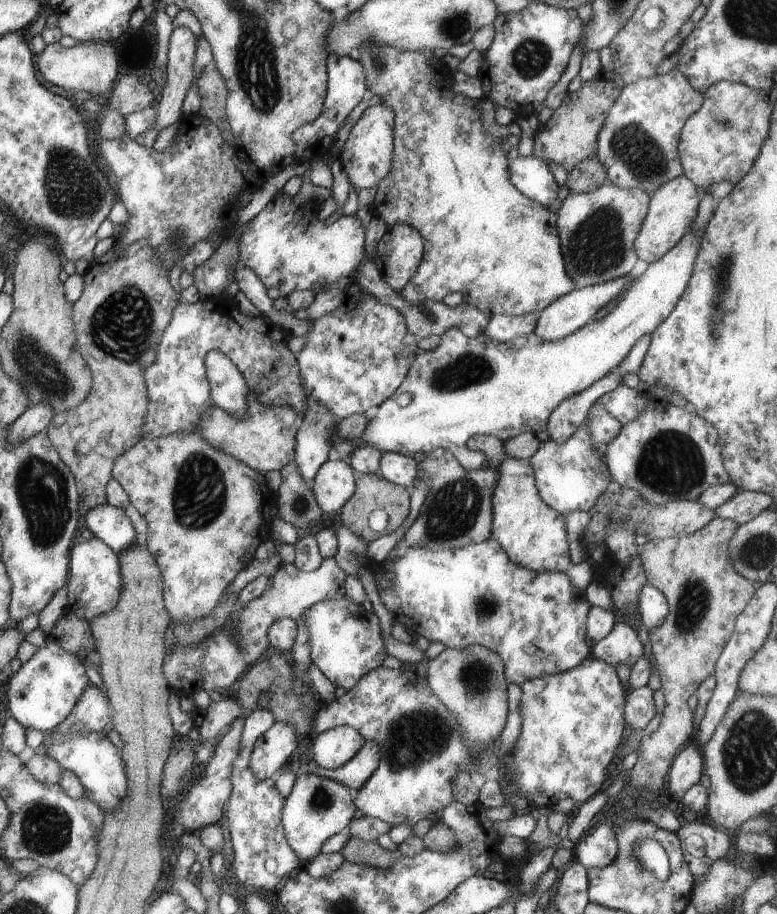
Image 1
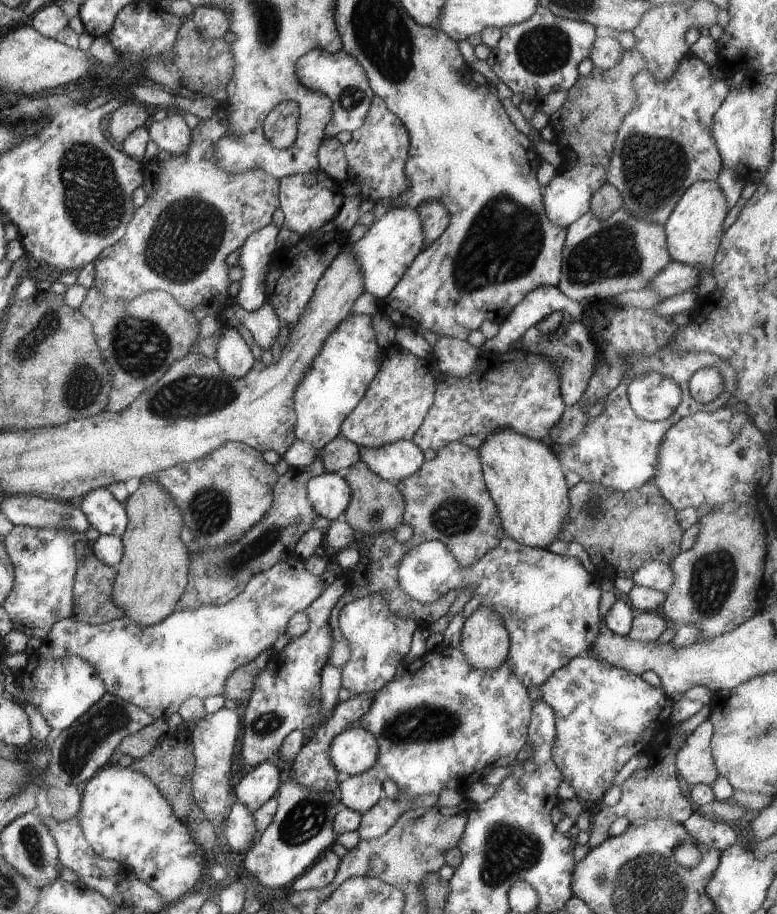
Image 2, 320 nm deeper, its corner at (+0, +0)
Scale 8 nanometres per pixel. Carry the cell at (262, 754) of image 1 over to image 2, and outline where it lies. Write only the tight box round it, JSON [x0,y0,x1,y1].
[233,759,283,812]

